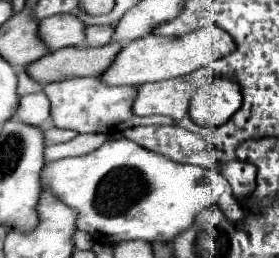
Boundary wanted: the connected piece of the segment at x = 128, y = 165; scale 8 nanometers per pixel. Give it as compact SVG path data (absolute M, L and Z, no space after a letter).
M119 138L119 140L109 140L105 142L101 148L97 148L95 152L91 154L85 154L85 156L77 156L77 158L61 158L61 160L55 160L55 162L49 162L43 166L43 172L41 172L41 186L45 186L45 190L49 190L53 196L57 196L63 204L67 204L69 208L73 208L77 212L77 228L79 230L85 230L89 232L97 242L115 242L115 240L145 240L145 242L173 242L175 236L179 236L181 232L185 232L185 228L191 228L193 226L193 220L197 218L197 212L203 212L207 206L215 204L215 198L213 198L213 192L211 192L211 186L209 186L209 170L207 168L201 168L201 166L191 166L191 164L177 164L165 156L159 156L159 154L153 154L145 148L141 148L139 144L127 140L127 138Z

